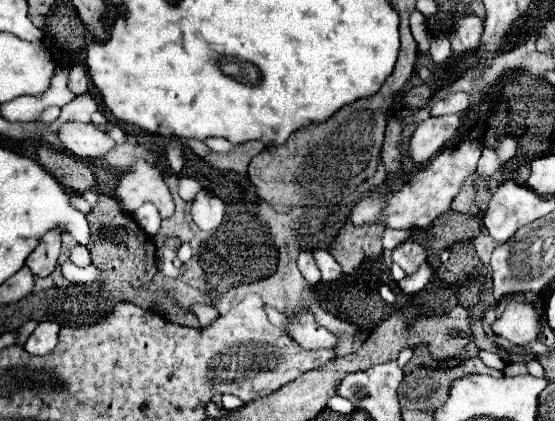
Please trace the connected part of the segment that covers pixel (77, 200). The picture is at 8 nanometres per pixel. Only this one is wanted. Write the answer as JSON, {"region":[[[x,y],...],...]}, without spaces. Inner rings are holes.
{"region":[[[67,190],[67,194],[69,194],[69,202],[71,202],[79,212],[83,212],[85,216],[93,210],[93,206],[91,206],[81,194],[77,194],[77,192],[69,192],[69,190]]]}

